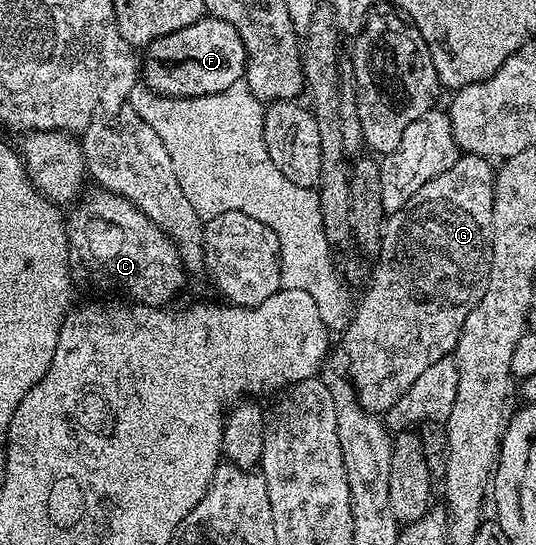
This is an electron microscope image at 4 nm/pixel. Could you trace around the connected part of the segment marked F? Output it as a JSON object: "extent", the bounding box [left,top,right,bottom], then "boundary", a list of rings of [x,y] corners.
{"extent":[141,16,246,98],"boundary":[[[209,16],[202,17],[196,24],[188,24],[188,28],[180,28],[152,40],[145,47],[144,54],[147,62],[141,67],[141,77],[155,95],[163,98],[203,98],[219,94],[239,85],[246,72],[246,49],[240,40],[240,32],[236,32],[232,24]]]}

